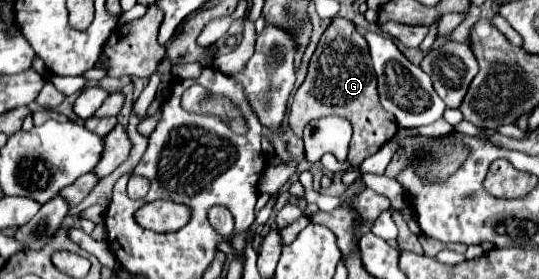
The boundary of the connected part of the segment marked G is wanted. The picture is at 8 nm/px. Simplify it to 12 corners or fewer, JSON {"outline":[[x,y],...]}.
{"outline":[[334,17],[294,95],[294,133],[340,115],[358,167],[398,129],[378,101],[368,43]]}

